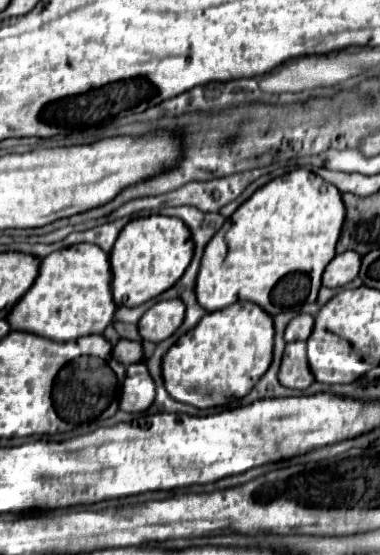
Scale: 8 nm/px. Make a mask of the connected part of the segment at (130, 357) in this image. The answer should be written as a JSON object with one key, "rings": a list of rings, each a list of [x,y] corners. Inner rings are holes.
{"rings":[[[119,339],[119,341],[113,345],[111,355],[113,355],[119,363],[123,363],[123,365],[133,365],[133,363],[141,361],[141,343],[129,341],[129,339]]]}

